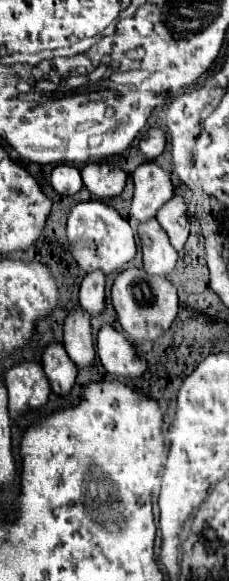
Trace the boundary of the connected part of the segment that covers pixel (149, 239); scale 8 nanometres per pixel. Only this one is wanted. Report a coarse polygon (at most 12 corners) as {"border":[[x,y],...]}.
{"border":[[158,220],[138,224],[146,272],[168,276],[178,252]]}

